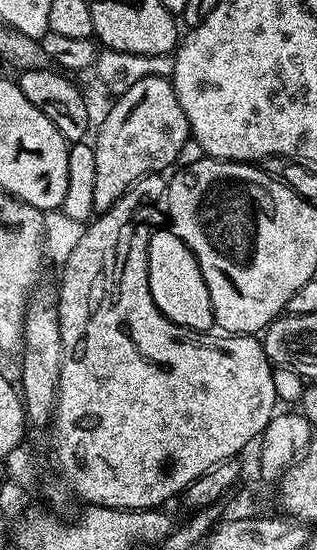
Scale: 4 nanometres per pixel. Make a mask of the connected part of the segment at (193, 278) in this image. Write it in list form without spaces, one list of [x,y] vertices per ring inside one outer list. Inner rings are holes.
[[[170,228],[155,229],[147,246],[147,280],[154,304],[167,319],[190,331],[210,332],[214,328],[215,315],[209,301],[208,286],[201,277],[195,255]]]

